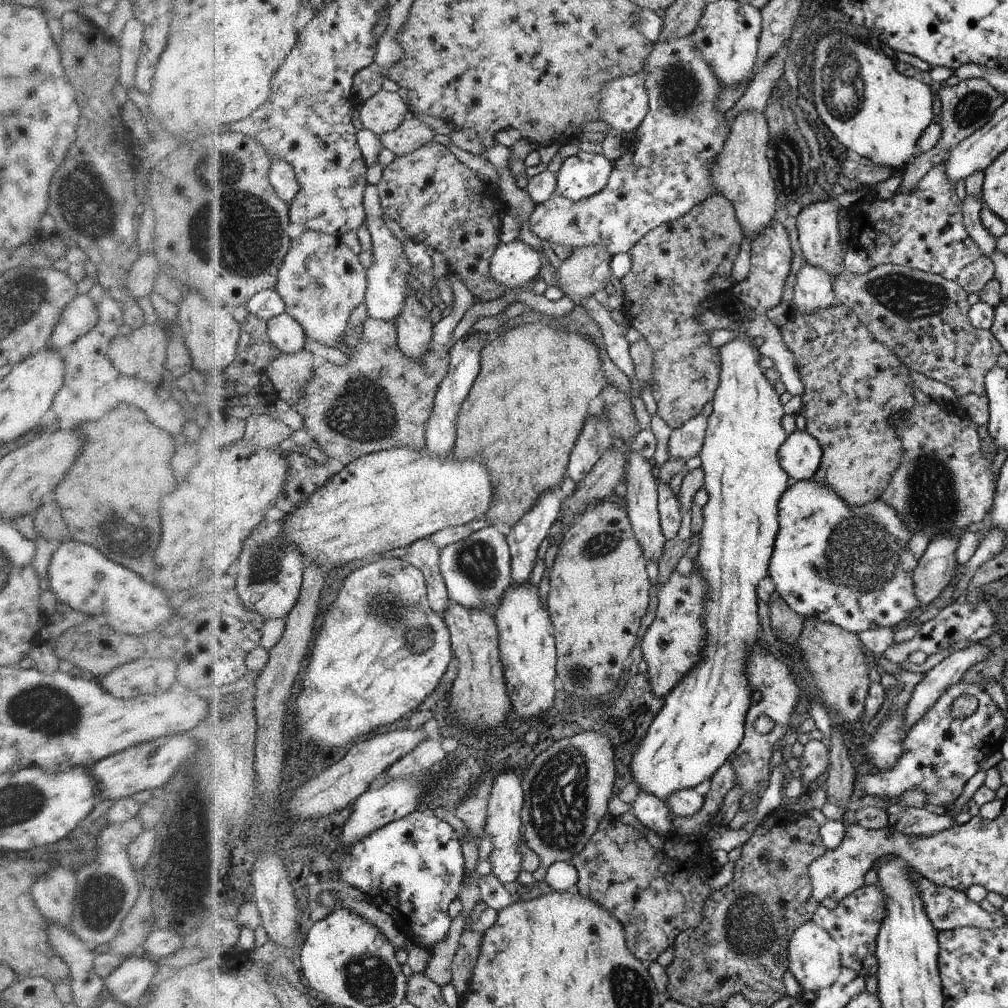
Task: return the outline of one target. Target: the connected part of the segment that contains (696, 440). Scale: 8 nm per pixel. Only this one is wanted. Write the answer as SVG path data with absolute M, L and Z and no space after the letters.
M698 414L690 418L681 428L674 429L668 442L670 457L688 461L700 455L707 430L707 418Z

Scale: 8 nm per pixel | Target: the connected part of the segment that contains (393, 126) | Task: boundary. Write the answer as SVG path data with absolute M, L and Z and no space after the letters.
M386 90L366 101L360 111L360 119L365 129L372 130L380 137L401 128L411 115L410 104L406 104L397 92Z

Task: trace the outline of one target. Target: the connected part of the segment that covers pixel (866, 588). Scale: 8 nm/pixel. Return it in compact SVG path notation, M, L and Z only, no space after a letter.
M812 479L791 482L785 492L782 504L778 504L782 532L777 533L778 548L773 548L774 560L769 561L768 575L782 600L805 619L830 622L852 634L874 628L892 629L908 620L918 606L913 575L919 560L909 549L914 533L898 518L896 510L880 499L860 507L850 506L833 488Z

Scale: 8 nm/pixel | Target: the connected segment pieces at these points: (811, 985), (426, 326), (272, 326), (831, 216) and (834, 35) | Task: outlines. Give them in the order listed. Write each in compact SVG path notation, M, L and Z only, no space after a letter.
M814 921L806 922L797 929L789 944L790 972L803 987L804 998L812 997L822 988L831 986L841 976L841 954L838 944Z
M408 294L402 314L394 321L398 326L400 348L410 358L422 358L430 352L430 343L434 341L434 322L430 316L430 307L426 306L415 294Z
M290 313L282 314L269 322L269 336L286 354L296 354L307 349L305 326Z
M830 199L824 202L819 200L802 207L796 218L800 246L807 264L824 269L832 278L842 271L845 255L839 232L838 210L839 207Z
M837 29L820 38L814 52L814 96L820 119L828 126L832 135L847 150L853 150L879 167L900 170L914 156L920 156L918 140L929 127L934 112L934 98L930 86L924 82L900 74L894 66L894 56L889 51L877 52L874 48L860 42Z

